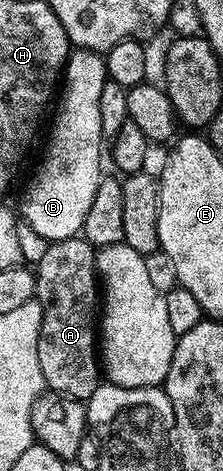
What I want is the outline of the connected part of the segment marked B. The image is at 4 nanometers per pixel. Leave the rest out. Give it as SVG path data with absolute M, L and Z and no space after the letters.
M76 48L69 53L68 64L62 71L64 99L52 122L52 146L64 150L72 145L72 162L42 163L36 183L25 192L24 203L18 206L37 236L48 242L77 237L84 229L86 212L90 212L90 203L102 177L100 145L106 142L99 112L105 79L104 60L97 51Z

